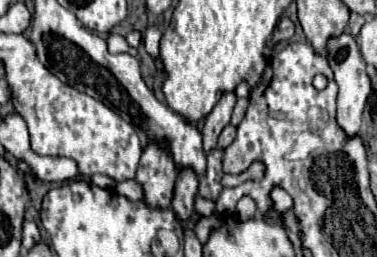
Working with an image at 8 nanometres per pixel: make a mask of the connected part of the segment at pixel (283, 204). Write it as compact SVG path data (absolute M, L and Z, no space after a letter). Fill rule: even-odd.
M273 187L271 189L271 201L273 201L273 209L275 209L275 213L285 213L291 205L293 205L293 201L291 201L291 197L281 189L281 187Z

